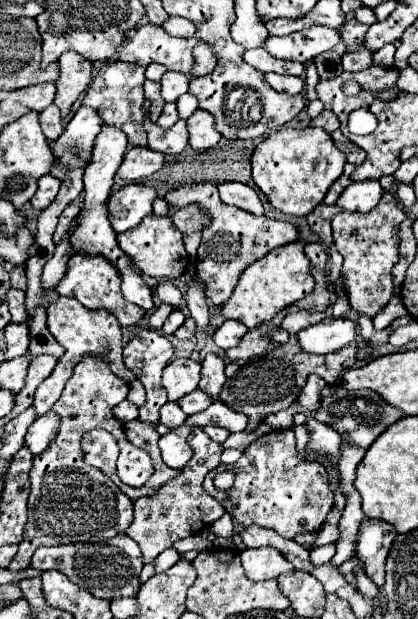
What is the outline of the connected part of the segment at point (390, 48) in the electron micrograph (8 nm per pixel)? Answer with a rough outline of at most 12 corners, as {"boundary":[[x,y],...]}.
{"boundary":[[386,44],[372,60],[376,66],[394,66],[394,44]]}

